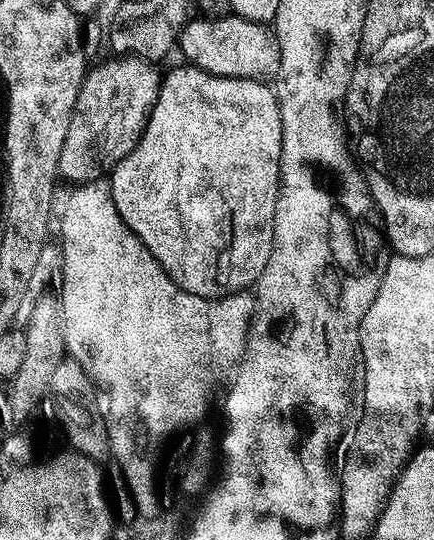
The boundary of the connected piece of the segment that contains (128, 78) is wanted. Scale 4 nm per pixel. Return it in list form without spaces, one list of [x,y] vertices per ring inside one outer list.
[[[122,55],[101,63],[83,75],[81,92],[69,120],[69,132],[65,132],[65,144],[61,144],[60,175],[68,178],[71,184],[91,184],[101,171],[112,169],[116,163],[128,155],[139,142],[146,126],[147,117],[156,104],[162,82],[160,71],[156,71],[148,59],[134,55]]]

